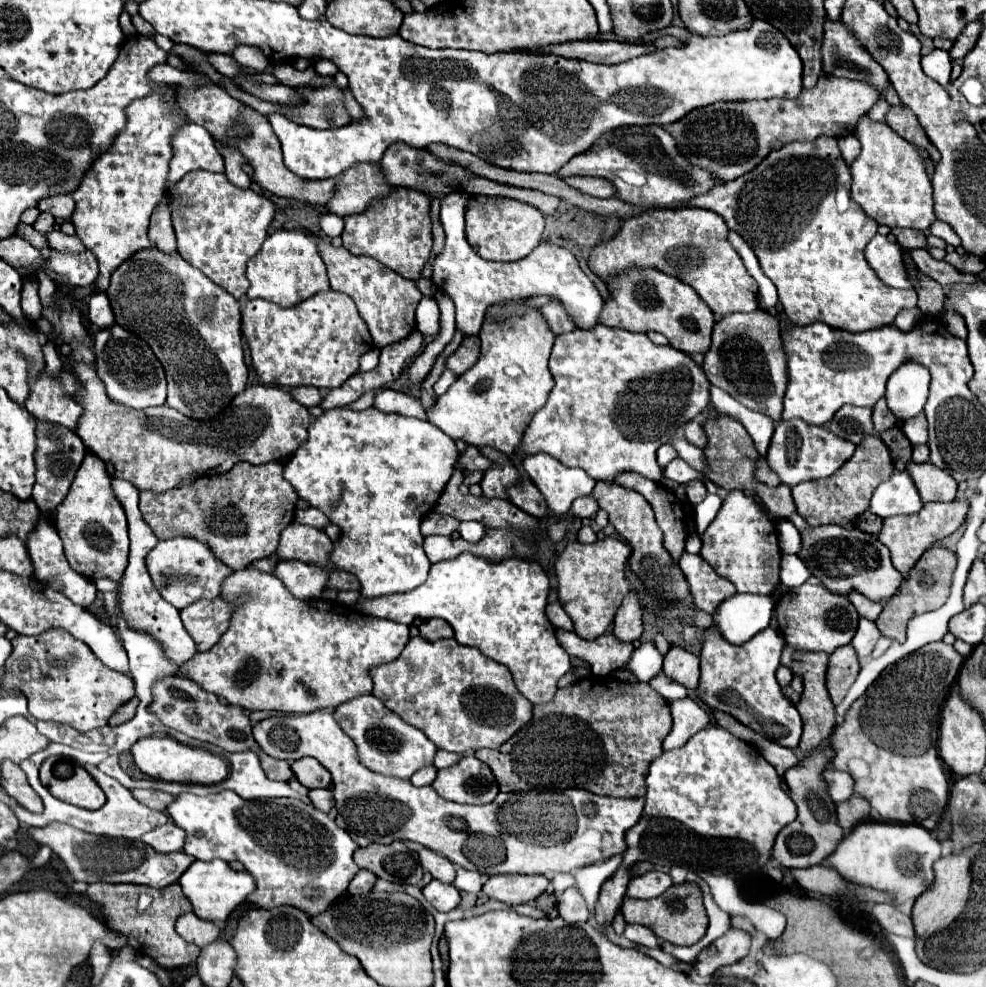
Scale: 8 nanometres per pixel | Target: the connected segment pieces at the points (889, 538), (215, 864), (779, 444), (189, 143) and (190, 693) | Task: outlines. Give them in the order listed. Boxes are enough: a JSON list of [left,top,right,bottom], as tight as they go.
[[879,500,969,578],[179,860,255,922],[767,420,855,486],[165,124,223,192],[151,678,255,752]]

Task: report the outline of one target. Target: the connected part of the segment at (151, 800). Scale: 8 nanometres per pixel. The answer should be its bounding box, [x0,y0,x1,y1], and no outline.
[131,790,173,810]

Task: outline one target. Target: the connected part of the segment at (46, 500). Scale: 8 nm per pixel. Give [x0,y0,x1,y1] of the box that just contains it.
[33,422,87,518]

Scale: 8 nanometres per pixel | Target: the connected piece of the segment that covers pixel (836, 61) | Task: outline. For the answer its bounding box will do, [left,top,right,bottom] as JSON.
[821,20,889,122]

